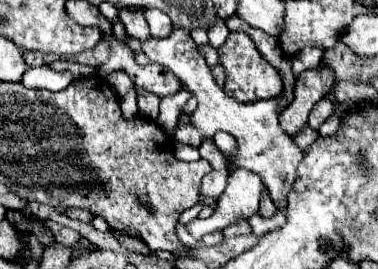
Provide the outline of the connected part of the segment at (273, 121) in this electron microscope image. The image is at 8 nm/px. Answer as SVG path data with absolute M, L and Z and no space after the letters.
M172 31L170 37L164 39L154 39L150 37L146 43L142 43L142 51L148 55L148 59L156 65L162 65L170 69L198 99L198 109L194 111L192 117L192 127L180 127L174 131L174 139L180 143L188 143L198 147L204 137L212 137L218 131L226 131L236 137L238 141L238 155L236 155L236 165L258 175L262 185L268 189L270 199L274 201L276 209L282 211L284 215L288 213L288 193L294 187L296 181L296 169L304 159L304 153L292 137L288 137L280 125L278 125L278 107L280 99L266 99L266 101L256 101L256 103L238 103L234 97L230 97L212 77L204 57L200 55L196 43L186 31Z

